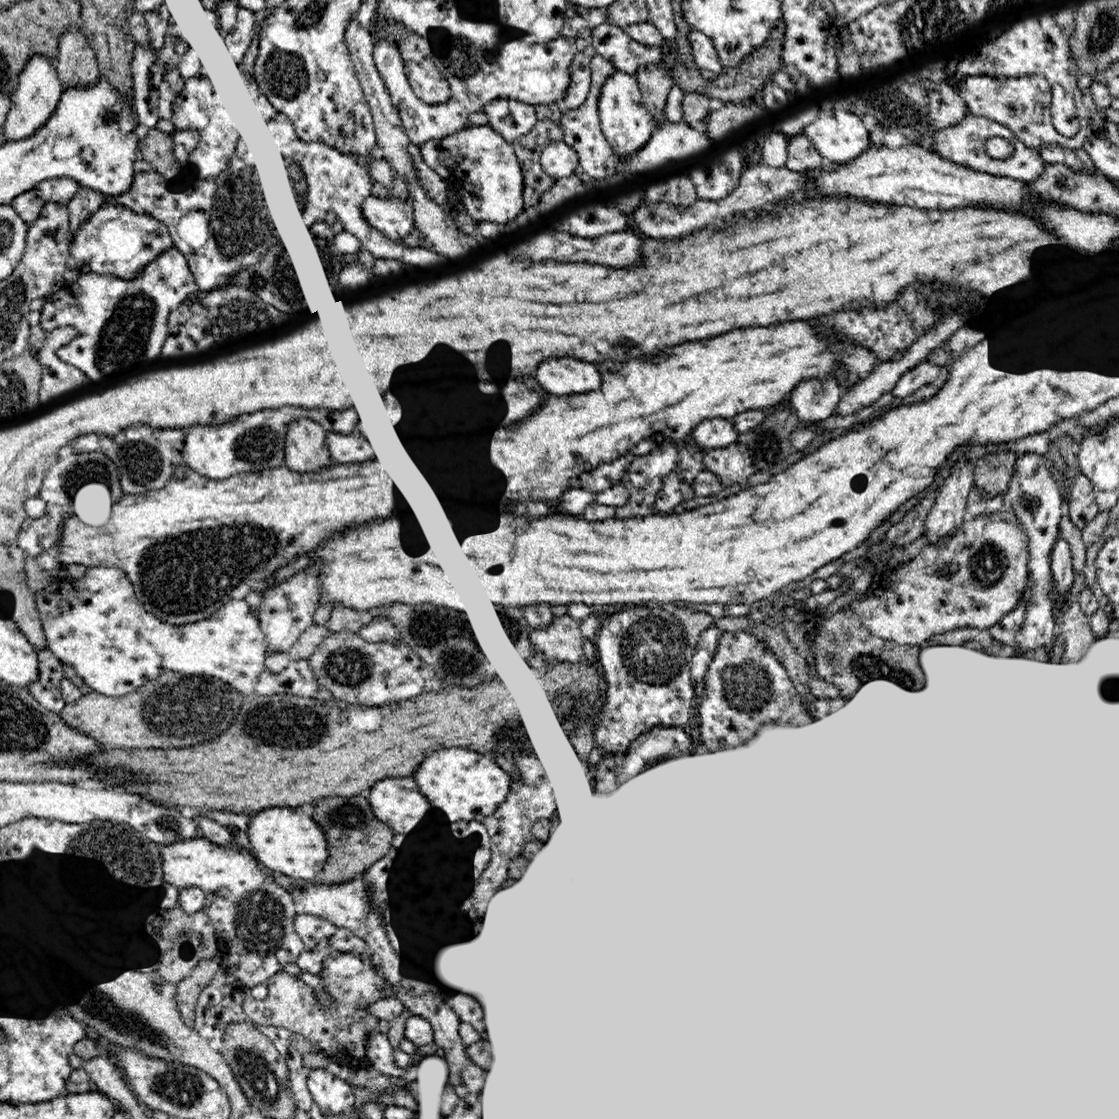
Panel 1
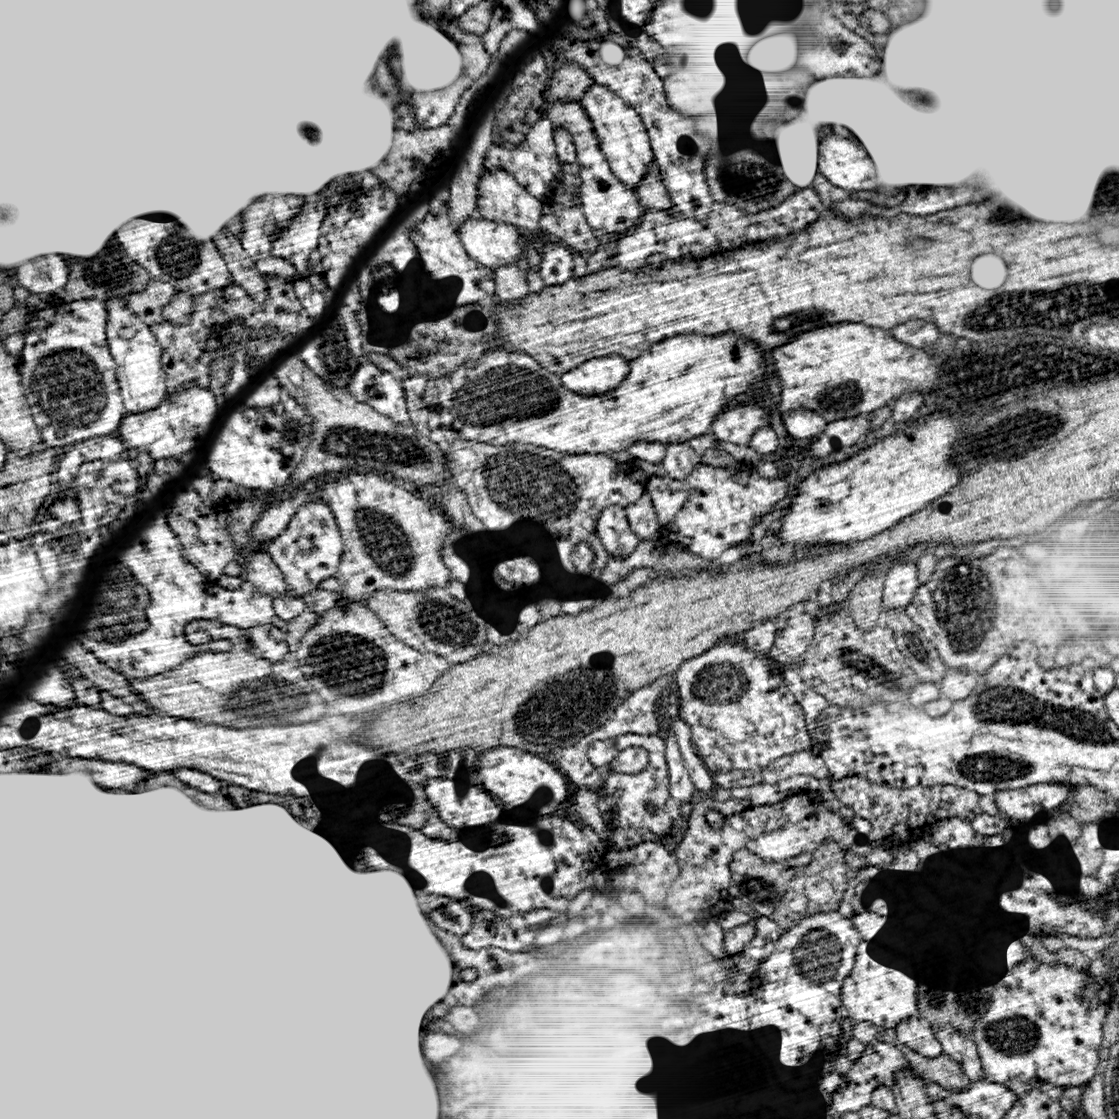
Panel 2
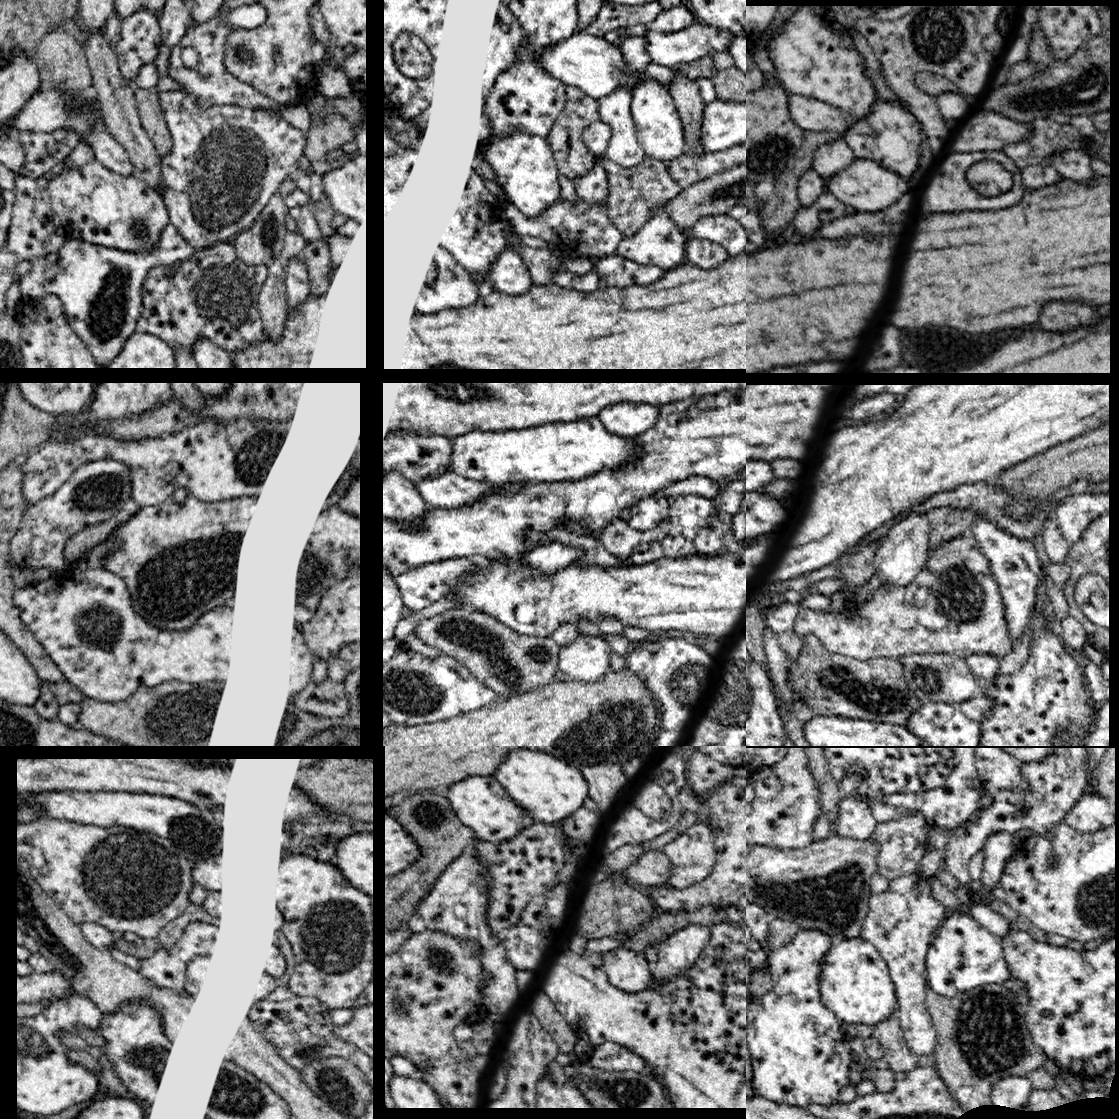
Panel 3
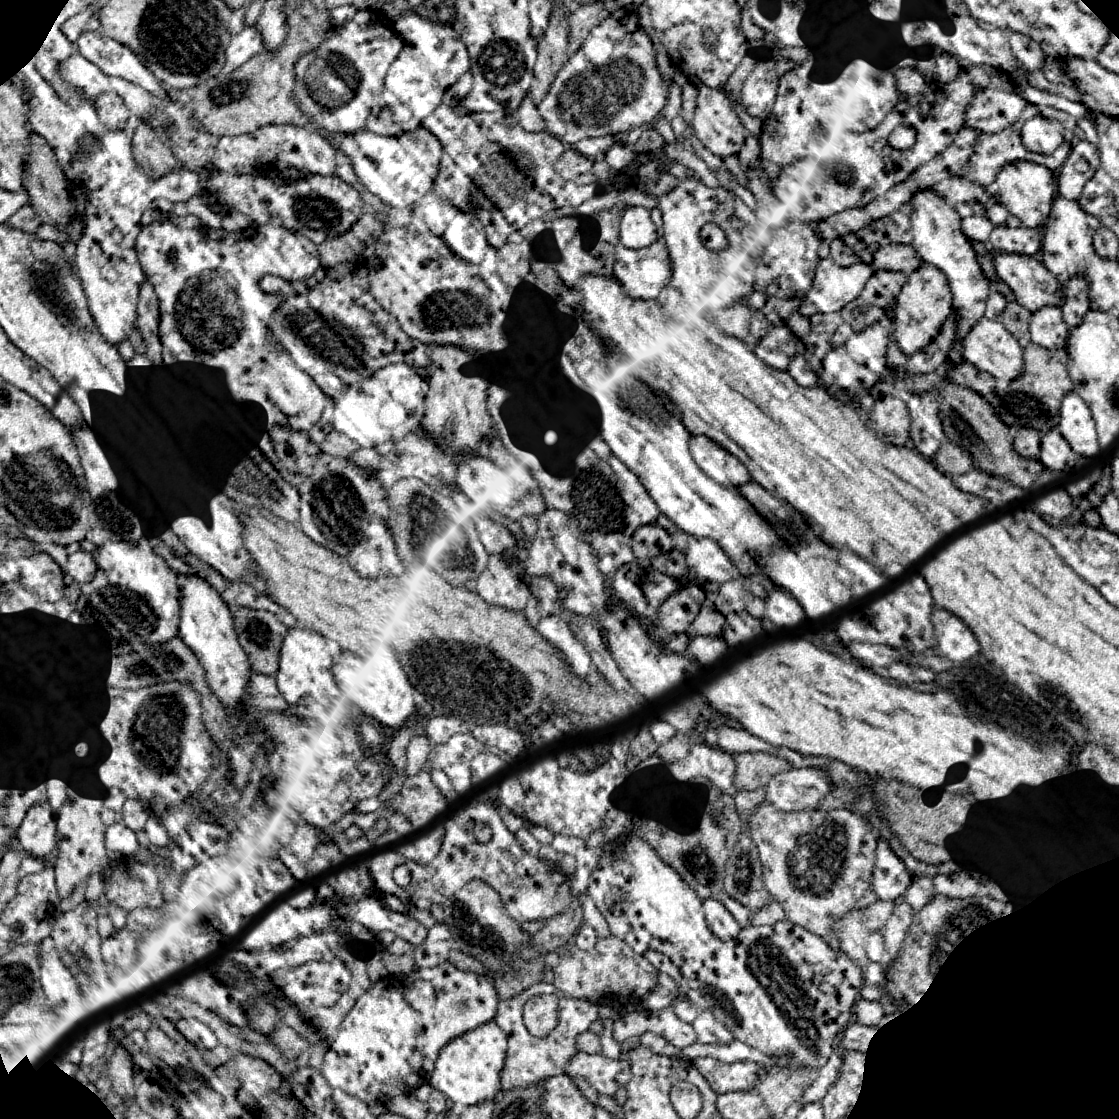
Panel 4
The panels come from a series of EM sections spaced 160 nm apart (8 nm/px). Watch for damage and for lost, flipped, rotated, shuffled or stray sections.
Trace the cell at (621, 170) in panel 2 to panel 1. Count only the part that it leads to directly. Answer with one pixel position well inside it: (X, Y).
(625, 122)

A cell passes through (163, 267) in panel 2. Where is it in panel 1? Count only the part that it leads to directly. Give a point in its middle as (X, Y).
(115, 242)

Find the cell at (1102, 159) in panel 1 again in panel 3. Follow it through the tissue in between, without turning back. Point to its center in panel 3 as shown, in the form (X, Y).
(1075, 165)

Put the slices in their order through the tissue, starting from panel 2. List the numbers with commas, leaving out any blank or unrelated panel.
2, 4, 3, 1

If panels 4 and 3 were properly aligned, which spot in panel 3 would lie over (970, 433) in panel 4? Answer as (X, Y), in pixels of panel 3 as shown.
(765, 203)

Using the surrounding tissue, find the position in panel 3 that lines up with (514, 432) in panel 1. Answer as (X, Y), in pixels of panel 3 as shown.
(564, 475)

